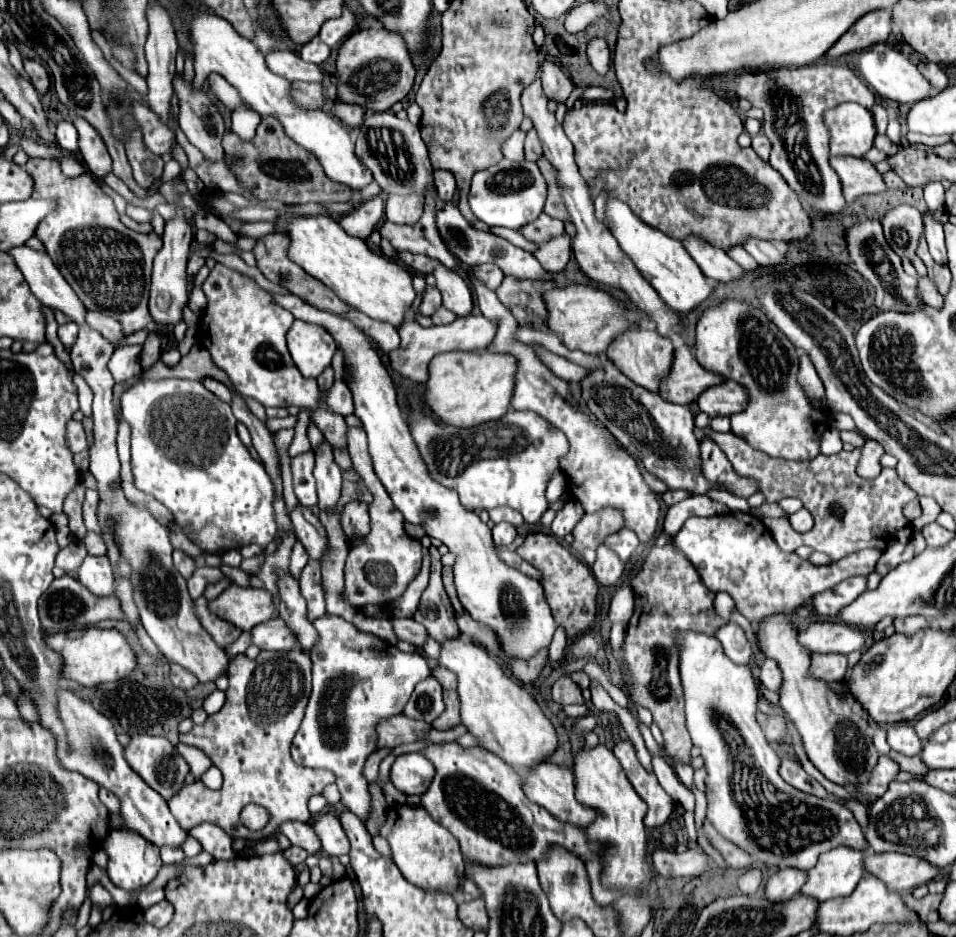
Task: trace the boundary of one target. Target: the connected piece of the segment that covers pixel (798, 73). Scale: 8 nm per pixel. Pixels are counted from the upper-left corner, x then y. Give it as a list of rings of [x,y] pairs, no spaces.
[[[813,62],[807,66],[779,66],[771,70],[745,70],[725,76],[729,90],[737,98],[747,98],[751,106],[763,110],[763,132],[771,142],[769,164],[795,190],[801,204],[813,210],[839,214],[845,208],[841,182],[829,166],[829,130],[823,114],[843,102],[857,102],[871,110],[877,98],[867,84],[847,66],[831,62]]]

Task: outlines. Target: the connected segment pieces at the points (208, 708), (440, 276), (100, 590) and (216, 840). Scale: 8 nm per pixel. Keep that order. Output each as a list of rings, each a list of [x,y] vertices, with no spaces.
[[[215,690],[211,696],[205,698],[205,702],[203,702],[203,710],[205,710],[207,714],[213,714],[213,712],[219,712],[219,710],[223,708],[223,704],[225,704],[225,692]]]
[[[435,266],[433,276],[442,296],[442,304],[447,310],[455,312],[457,316],[467,316],[473,306],[471,288],[467,281],[457,272],[447,270],[445,266]]]
[[[87,556],[77,572],[81,584],[85,584],[95,596],[111,596],[113,588],[113,570],[107,556]]]
[[[201,822],[199,826],[193,826],[189,830],[189,836],[193,836],[195,840],[201,842],[203,850],[209,852],[215,860],[229,860],[235,858],[235,852],[231,848],[231,838],[227,836],[225,830],[221,830],[219,826],[211,824],[211,822]]]

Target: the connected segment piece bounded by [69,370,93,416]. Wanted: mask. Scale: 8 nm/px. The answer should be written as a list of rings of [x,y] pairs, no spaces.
[[[69,370],[71,378],[73,378],[73,384],[77,386],[79,390],[79,406],[81,406],[81,412],[85,416],[91,416],[91,402],[93,402],[93,394],[91,394],[91,388],[87,386],[87,382],[79,376],[79,372],[73,372]]]

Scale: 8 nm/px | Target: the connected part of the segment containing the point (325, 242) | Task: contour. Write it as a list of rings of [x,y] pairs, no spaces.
[[[291,216],[287,218],[285,234],[289,238],[287,258],[333,288],[349,306],[369,318],[385,320],[395,328],[403,322],[407,306],[413,304],[415,290],[411,286],[411,274],[401,264],[371,252],[365,240],[347,234],[331,216]]]

